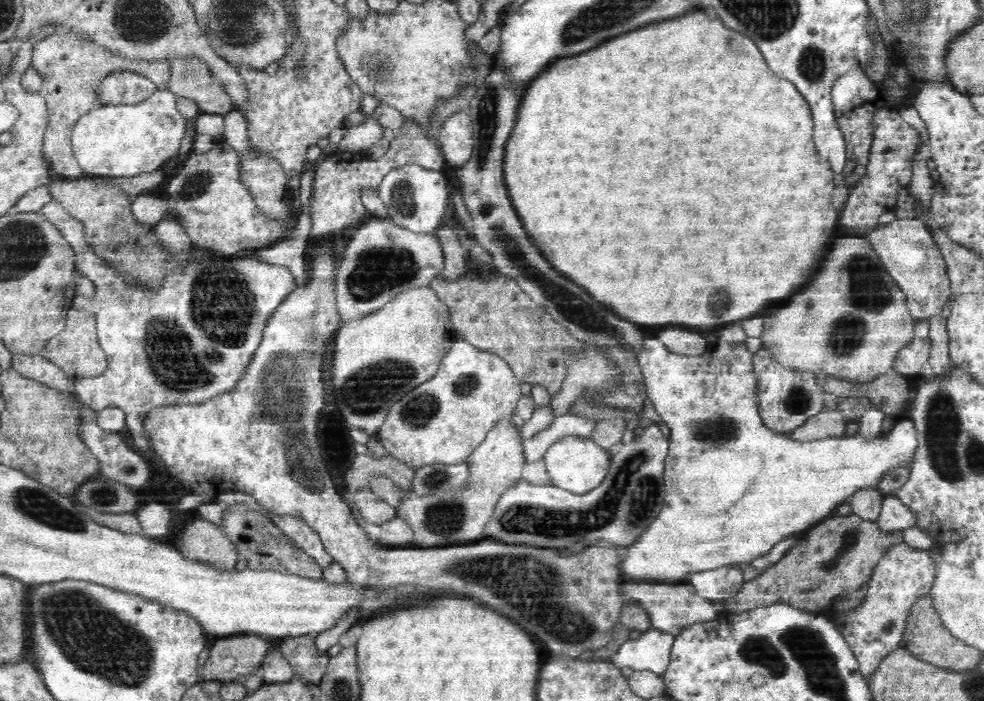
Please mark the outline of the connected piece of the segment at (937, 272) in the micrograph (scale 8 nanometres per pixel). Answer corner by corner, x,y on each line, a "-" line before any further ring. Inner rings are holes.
919,218
895,219
879,225
865,238
878,253
885,269
905,294
909,311
917,322
940,316
942,307
951,296
951,280
947,277
947,263
936,246
934,233

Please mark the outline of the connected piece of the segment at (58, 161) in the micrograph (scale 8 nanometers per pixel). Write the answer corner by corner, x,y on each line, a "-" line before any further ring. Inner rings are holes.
52,34
40,40
38,44
34,44
32,50
31,67
37,70
42,77
43,87
39,91
45,99
47,99
48,114
50,114
50,122
47,126
44,137
44,155
47,156
48,162
51,163
53,174
57,178
64,179
82,179
90,177
90,179
98,179
98,177
88,176
82,172
78,161
74,157
71,146
71,131
76,121
80,117
88,114
95,106
100,106
98,91
100,85
107,80
107,77
116,73
134,73
140,74
141,77
148,78
160,90
168,90
171,85
172,70
169,61
130,61
124,60
124,57
118,57
116,54
109,52
106,48
98,46
96,42
89,42
84,37
75,39
70,34

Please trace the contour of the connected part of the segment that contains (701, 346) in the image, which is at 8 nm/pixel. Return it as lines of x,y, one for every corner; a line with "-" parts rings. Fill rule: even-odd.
668,328
660,332
656,339
663,342
668,350
684,356
698,356
707,347
705,334
696,334
680,328

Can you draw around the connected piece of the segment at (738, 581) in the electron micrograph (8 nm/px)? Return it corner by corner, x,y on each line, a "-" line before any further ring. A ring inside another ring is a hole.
722,566
714,570
691,572
687,581
697,593
708,600
718,602
730,598
744,584
742,571
738,566

